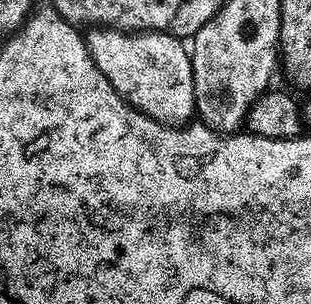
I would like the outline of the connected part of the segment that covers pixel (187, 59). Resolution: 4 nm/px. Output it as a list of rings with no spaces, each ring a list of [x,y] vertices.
[[[102,33],[90,37],[88,46],[94,64],[119,95],[142,114],[163,127],[182,129],[195,118],[196,81],[194,61],[187,44],[174,35],[161,33]]]

